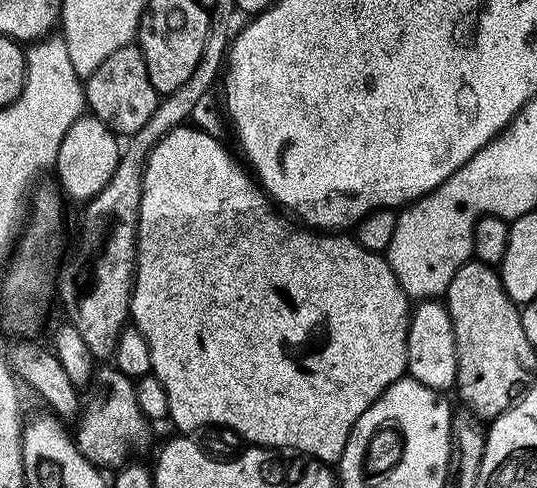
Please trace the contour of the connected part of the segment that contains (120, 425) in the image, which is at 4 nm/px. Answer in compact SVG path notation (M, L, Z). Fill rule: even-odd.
M101 366L92 373L91 384L93 400L102 404L101 412L104 416L92 418L87 430L76 432L75 439L81 453L92 464L101 468L113 466L118 470L130 459L129 450L134 447L139 454L145 453L153 442L152 423L139 410L137 390L134 381L124 376L115 366Z

